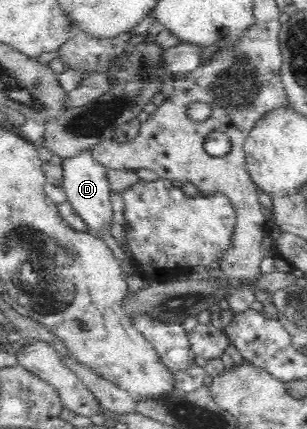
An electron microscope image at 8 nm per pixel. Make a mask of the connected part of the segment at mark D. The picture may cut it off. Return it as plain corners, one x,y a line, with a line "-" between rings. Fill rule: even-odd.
84,152
76,158
63,160
63,189
73,211
84,221
86,231
94,237
104,240
104,236
113,236
115,212
111,205
111,191
106,169
92,159
90,152

